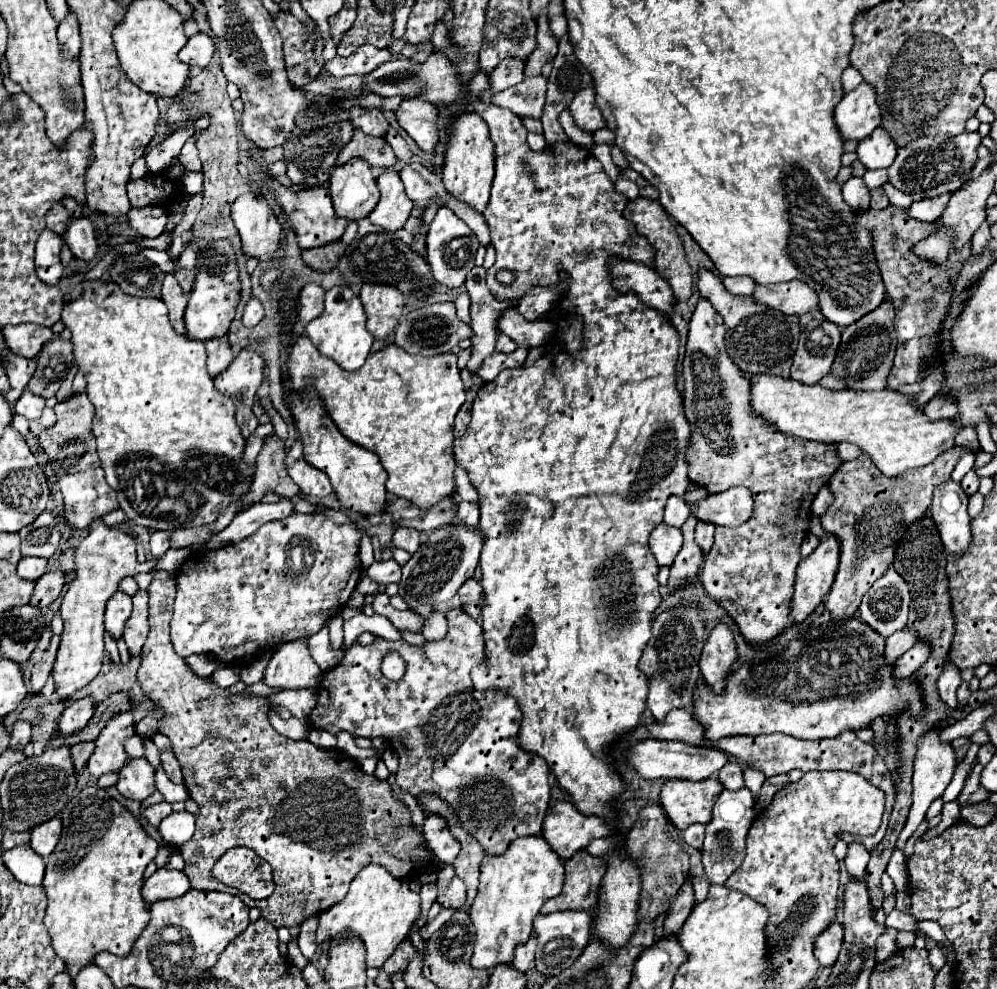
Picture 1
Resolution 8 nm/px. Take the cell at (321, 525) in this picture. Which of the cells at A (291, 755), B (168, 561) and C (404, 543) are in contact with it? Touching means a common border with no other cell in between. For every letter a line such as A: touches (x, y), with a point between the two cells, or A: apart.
A: touches (170, 620)
B: touches (183, 561)
C: apart

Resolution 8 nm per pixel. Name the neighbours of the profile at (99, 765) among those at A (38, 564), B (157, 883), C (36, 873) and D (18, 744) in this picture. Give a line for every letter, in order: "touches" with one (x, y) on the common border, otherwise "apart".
A: apart
B: apart
C: apart
D: apart

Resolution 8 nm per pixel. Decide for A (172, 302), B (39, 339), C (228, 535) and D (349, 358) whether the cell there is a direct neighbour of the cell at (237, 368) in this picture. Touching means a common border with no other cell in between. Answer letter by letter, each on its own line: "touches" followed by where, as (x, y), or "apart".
A: apart
B: apart
C: apart
D: apart

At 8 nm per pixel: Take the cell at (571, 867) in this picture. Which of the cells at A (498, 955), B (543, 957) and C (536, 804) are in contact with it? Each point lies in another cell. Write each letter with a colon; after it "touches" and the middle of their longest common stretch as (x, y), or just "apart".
A: touches (559, 891)
B: touches (565, 910)
C: apart

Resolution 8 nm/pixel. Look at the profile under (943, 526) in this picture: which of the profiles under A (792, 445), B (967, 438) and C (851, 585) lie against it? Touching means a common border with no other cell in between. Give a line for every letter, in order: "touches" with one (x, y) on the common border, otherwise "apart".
A: apart
B: apart
C: touches (932, 494)

